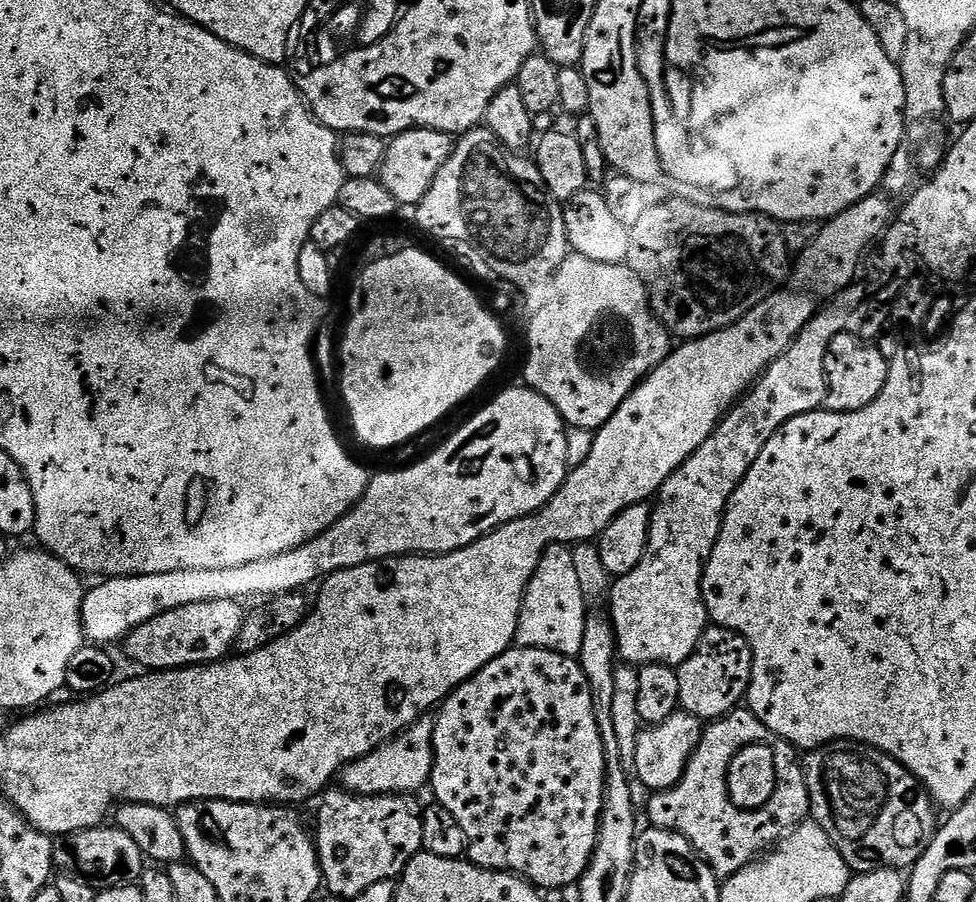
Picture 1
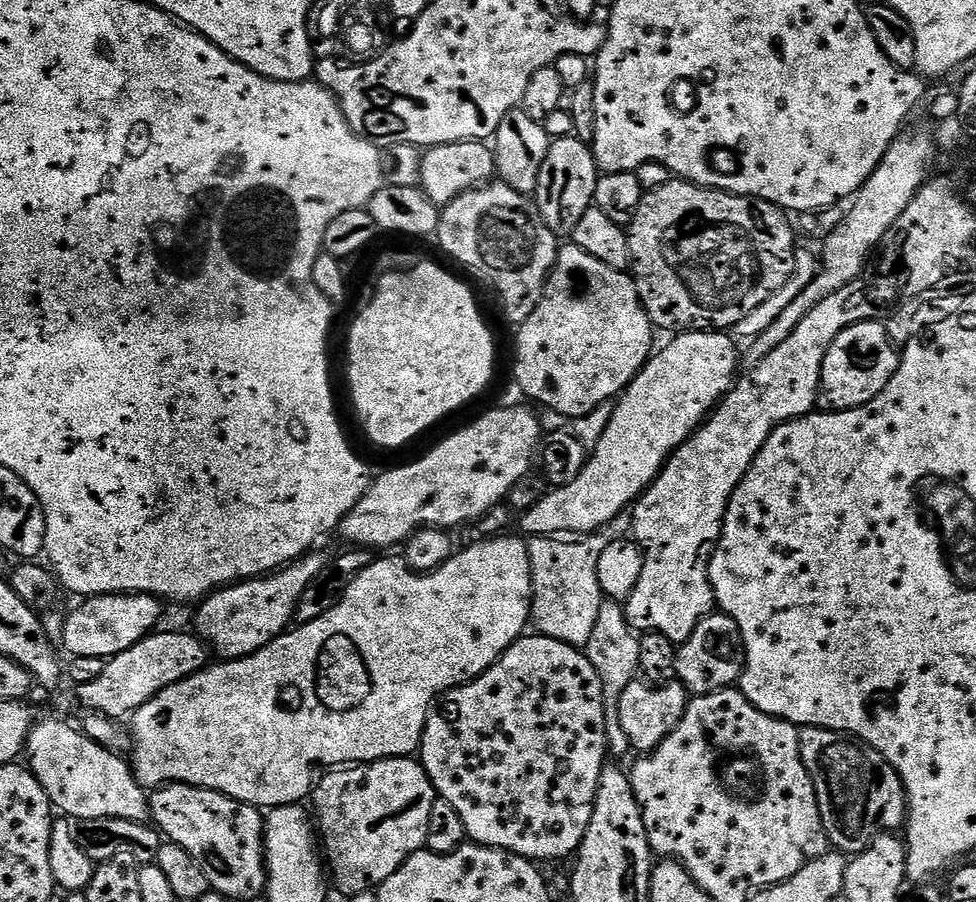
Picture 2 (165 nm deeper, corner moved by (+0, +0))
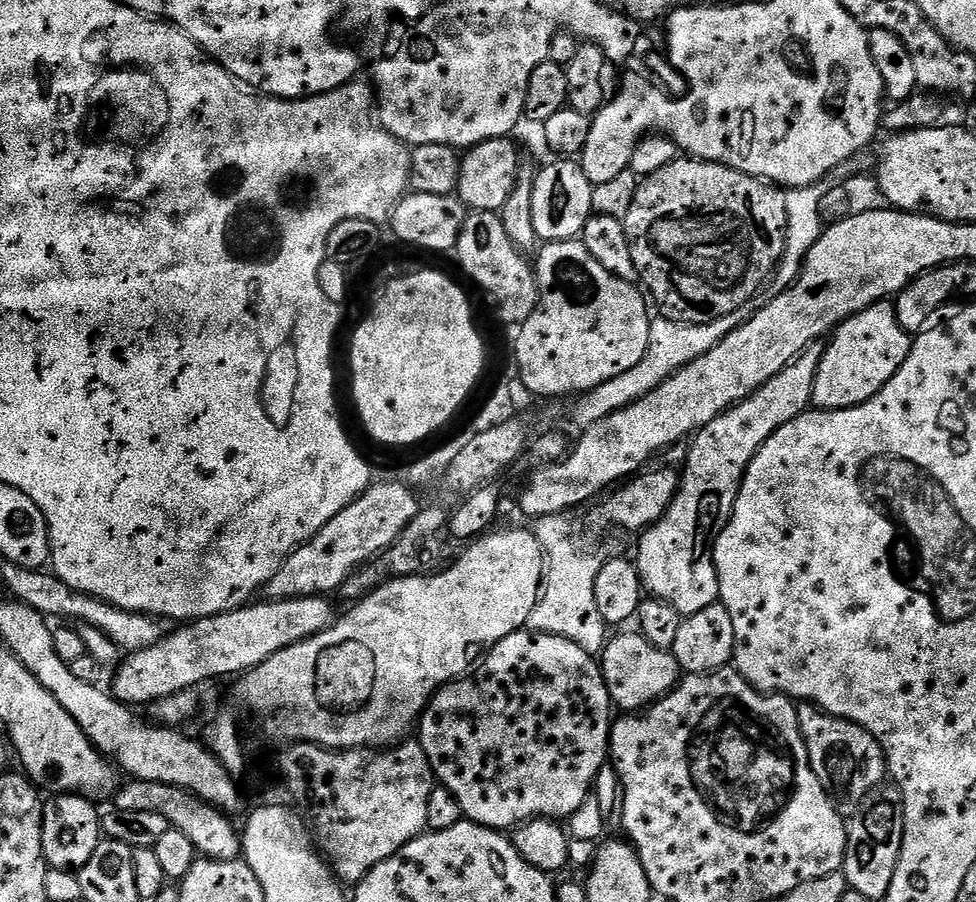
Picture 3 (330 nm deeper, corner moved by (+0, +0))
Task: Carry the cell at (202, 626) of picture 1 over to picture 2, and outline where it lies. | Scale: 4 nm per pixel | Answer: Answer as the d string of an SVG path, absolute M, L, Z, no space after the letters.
M305 554L293 559L287 566L259 578L241 580L222 588L199 601L196 612L195 635L199 636L217 657L224 660L237 660L243 656L252 656L262 650L274 638L289 631L295 621L296 609L300 607L302 594L306 586L322 574L330 560L326 555Z

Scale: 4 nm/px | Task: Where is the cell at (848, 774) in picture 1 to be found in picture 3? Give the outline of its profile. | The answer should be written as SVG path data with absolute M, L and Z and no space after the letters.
M811 702L801 703L797 707L796 713L800 733L810 758L810 766L814 770L814 774L818 774L818 778L824 783L824 787L828 789L829 793L836 794L836 791L840 791L844 796L863 798L885 783L886 761L884 752L875 736L870 735L862 726L858 726L854 722L825 714Z

